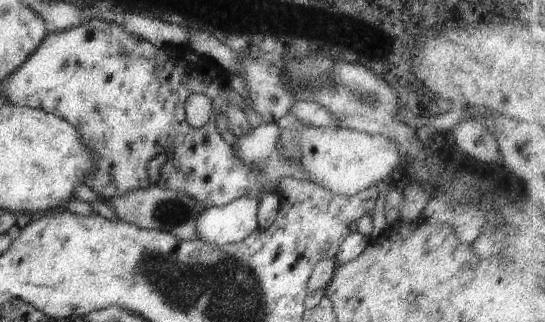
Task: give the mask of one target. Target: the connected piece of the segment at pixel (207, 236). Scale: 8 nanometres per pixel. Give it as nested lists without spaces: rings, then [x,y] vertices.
[[[241,195],[227,204],[205,207],[197,215],[197,239],[212,245],[235,244],[257,229],[255,212],[259,197]]]

